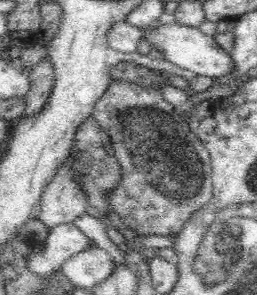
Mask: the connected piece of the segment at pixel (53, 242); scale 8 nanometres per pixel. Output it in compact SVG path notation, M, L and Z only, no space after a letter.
M65 223L49 231L43 251L31 253L26 265L33 274L45 278L62 270L63 263L73 255L93 246L74 223Z

